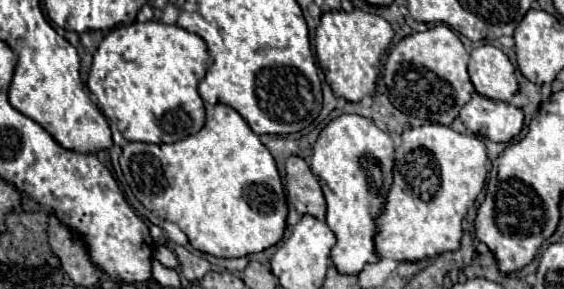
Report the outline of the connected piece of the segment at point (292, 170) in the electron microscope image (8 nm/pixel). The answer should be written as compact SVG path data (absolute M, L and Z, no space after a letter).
M291 155L285 163L285 187L287 187L287 197L295 205L295 209L305 215L313 215L317 219L325 219L325 197L321 191L321 185L317 177L311 173L309 165L305 159Z

